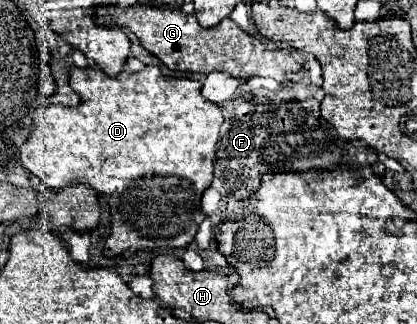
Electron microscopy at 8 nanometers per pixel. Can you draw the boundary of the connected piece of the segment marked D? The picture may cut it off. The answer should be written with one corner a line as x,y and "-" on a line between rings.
145,65
139,73
125,75
125,77
121,73
117,77
107,77
101,69
95,69
95,67
71,67
69,69
69,85
73,87
75,93
79,93
81,103
75,109
67,109
63,105
55,105
55,103
47,101
45,105
41,105
35,111
35,115
33,115
33,133
29,135
29,139
21,147
21,165
27,171
31,171
33,175
41,177
43,183
51,189
61,189
61,185
71,185
71,183
87,183
87,185
95,187
95,191
99,195
105,197
105,201
111,209
111,215
113,215
113,229
111,229
111,235
105,241
105,251
103,251
107,257
117,257
127,249
167,251
167,249
187,247
195,239
197,229
199,229
201,221
205,219
205,215
201,211
201,195
213,181
213,159
215,159
217,143
219,143
219,129
225,121
223,113
221,113
221,107
207,101
201,95
201,81
163,75
157,65

